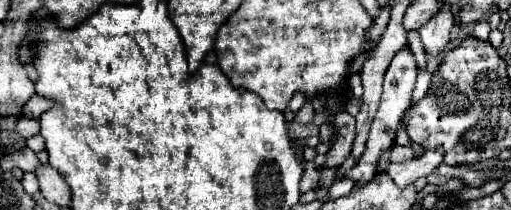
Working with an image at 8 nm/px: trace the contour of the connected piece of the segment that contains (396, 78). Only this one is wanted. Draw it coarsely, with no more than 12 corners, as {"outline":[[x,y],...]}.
{"outline":[[404,48],[384,76],[380,108],[366,150],[346,178],[374,180],[380,156],[394,144],[410,106],[416,60]]}

